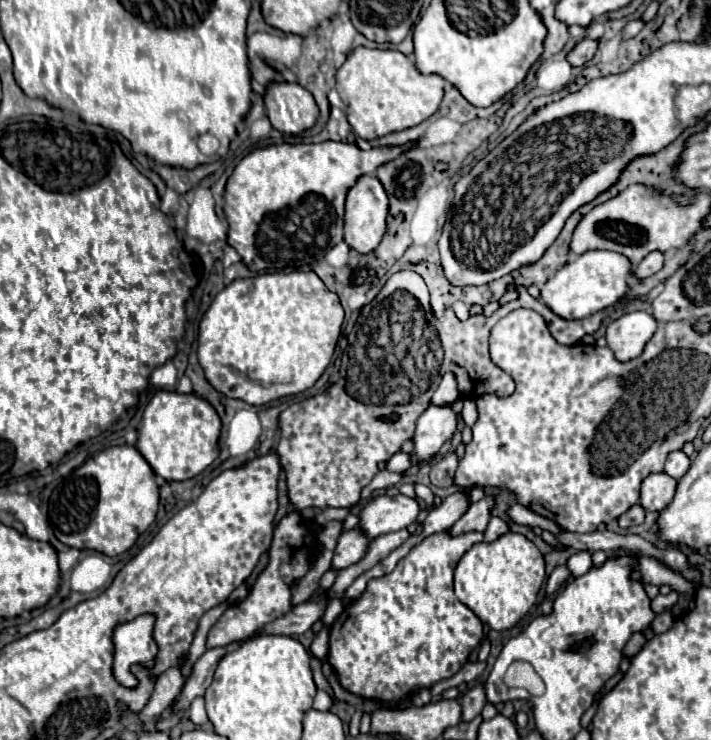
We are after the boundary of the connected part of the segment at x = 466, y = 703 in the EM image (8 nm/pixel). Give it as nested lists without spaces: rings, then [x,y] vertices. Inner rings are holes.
[[[484,685],[472,687],[466,695],[460,699],[462,707],[462,721],[472,721],[476,715],[480,715],[482,707],[486,705],[486,695],[484,695]]]

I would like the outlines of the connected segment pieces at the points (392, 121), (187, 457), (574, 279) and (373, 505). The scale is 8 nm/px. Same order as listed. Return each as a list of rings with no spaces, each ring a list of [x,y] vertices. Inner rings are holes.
[[[356,47],[336,71],[336,89],[346,105],[348,123],[362,139],[376,139],[426,121],[442,101],[444,79],[422,75],[414,63],[394,49]]]
[[[156,391],[144,409],[136,449],[150,463],[156,475],[166,481],[186,481],[202,473],[218,457],[218,437],[220,417],[206,399],[194,393],[182,395]]]
[[[586,251],[568,261],[556,275],[552,275],[540,289],[540,299],[562,319],[584,319],[602,311],[626,295],[632,267],[624,255],[614,251]]]
[[[378,495],[372,497],[360,511],[358,511],[358,529],[368,537],[376,539],[380,535],[400,531],[416,521],[420,507],[414,499],[406,495]]]

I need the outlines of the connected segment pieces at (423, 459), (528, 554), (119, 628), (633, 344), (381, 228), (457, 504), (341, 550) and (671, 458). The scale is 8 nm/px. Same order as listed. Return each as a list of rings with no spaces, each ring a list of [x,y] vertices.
[[[430,405],[416,421],[414,431],[414,449],[412,449],[412,465],[426,465],[434,459],[440,447],[454,435],[456,431],[456,415],[452,407],[436,407]]]
[[[504,533],[492,543],[476,543],[464,553],[454,571],[454,593],[482,623],[504,631],[514,627],[532,609],[544,577],[544,557],[538,547],[520,533]]]
[[[144,613],[132,621],[116,625],[112,631],[114,643],[112,675],[122,687],[128,689],[138,687],[138,679],[130,671],[134,665],[140,665],[148,671],[152,671],[156,665],[158,645],[154,641],[154,621],[156,617],[152,613]]]
[[[646,311],[626,313],[612,321],[606,329],[608,347],[614,351],[618,361],[630,361],[642,355],[644,345],[656,333],[658,321]]]
[[[362,175],[356,185],[348,191],[346,197],[346,215],[344,215],[344,241],[358,253],[374,251],[384,233],[386,233],[386,215],[388,215],[388,195],[378,181],[378,177]]]
[[[454,493],[448,499],[444,499],[438,507],[434,507],[426,521],[424,521],[424,535],[432,535],[432,533],[440,533],[446,531],[446,527],[452,527],[458,521],[458,515],[462,515],[462,511],[466,511],[468,507],[468,497],[466,493]]]
[[[354,529],[342,533],[336,543],[336,549],[334,549],[330,569],[340,571],[342,567],[350,567],[350,563],[358,563],[358,559],[362,559],[362,555],[366,555],[368,545],[370,543],[366,543],[366,539],[362,539],[362,535],[358,535],[358,531],[354,531]]]
[[[672,451],[666,459],[666,467],[664,467],[664,473],[668,473],[670,477],[674,479],[680,479],[690,467],[690,459],[686,457],[684,451]]]

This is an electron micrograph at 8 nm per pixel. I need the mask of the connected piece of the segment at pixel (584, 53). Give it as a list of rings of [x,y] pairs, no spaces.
[[[590,39],[580,41],[580,43],[568,53],[568,63],[570,63],[572,67],[584,67],[584,65],[594,57],[596,47],[598,47],[596,41],[590,41]]]

